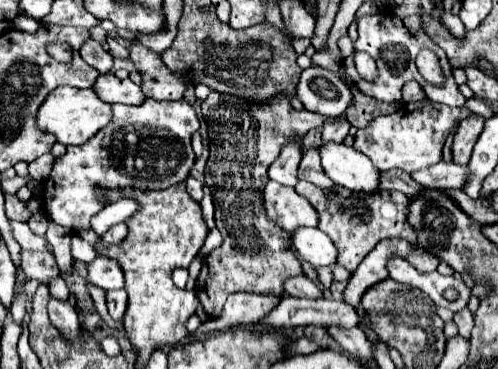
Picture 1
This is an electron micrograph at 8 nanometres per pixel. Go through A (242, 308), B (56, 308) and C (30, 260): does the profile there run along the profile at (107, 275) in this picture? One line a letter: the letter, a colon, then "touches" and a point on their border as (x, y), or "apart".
A: apart
B: apart
C: apart

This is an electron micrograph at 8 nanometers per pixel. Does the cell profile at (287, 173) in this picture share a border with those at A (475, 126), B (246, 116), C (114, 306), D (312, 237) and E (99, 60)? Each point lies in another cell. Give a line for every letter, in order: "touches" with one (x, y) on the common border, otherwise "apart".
A: apart
B: touches (277, 157)
C: apart
D: apart
E: apart

